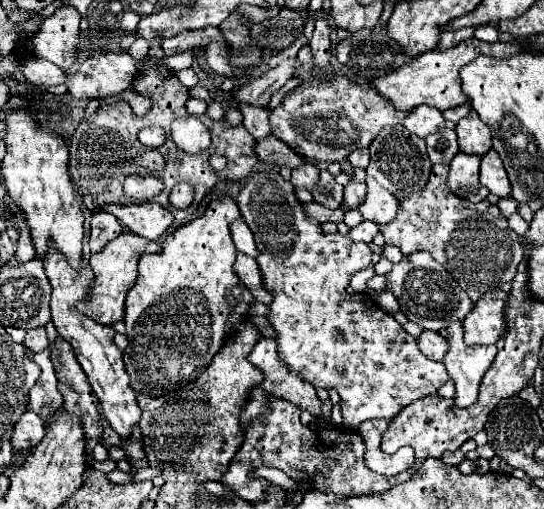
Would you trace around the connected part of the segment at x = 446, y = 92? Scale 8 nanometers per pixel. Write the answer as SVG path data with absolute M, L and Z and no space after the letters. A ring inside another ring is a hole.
M467 39L461 41L457 47L445 49L445 51L427 51L423 55L419 55L417 59L413 59L411 63L403 65L401 69L375 79L373 87L385 97L389 99L399 111L413 111L417 105L431 105L437 107L439 111L451 109L451 107L459 107L465 105L465 93L461 91L461 79L459 79L459 69L473 61L475 57L479 57L483 43L479 39Z

